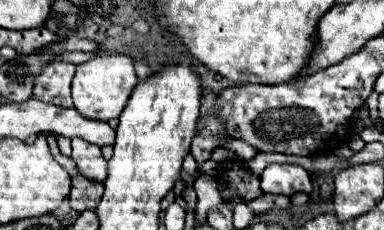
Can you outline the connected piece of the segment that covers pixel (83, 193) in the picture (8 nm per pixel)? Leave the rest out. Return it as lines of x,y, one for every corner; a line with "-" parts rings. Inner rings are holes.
49,134
47,136
47,142
50,151
53,152
53,156
59,160
59,164
63,164
63,166
69,170
69,174
71,174
71,178
73,178
73,186
71,186
71,194
69,194
71,208
73,208
75,212
95,210
97,204
99,204
99,200
101,200
101,196
103,196
103,184
81,176
73,159
63,156
63,154
60,153
54,135

